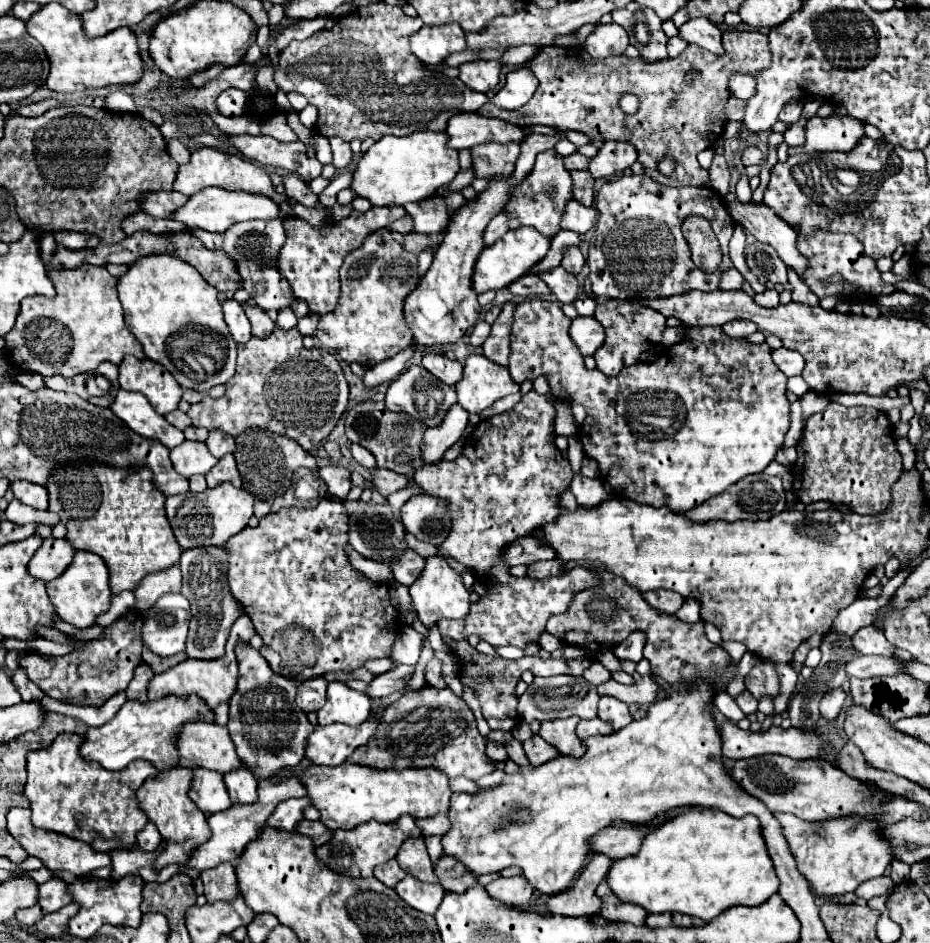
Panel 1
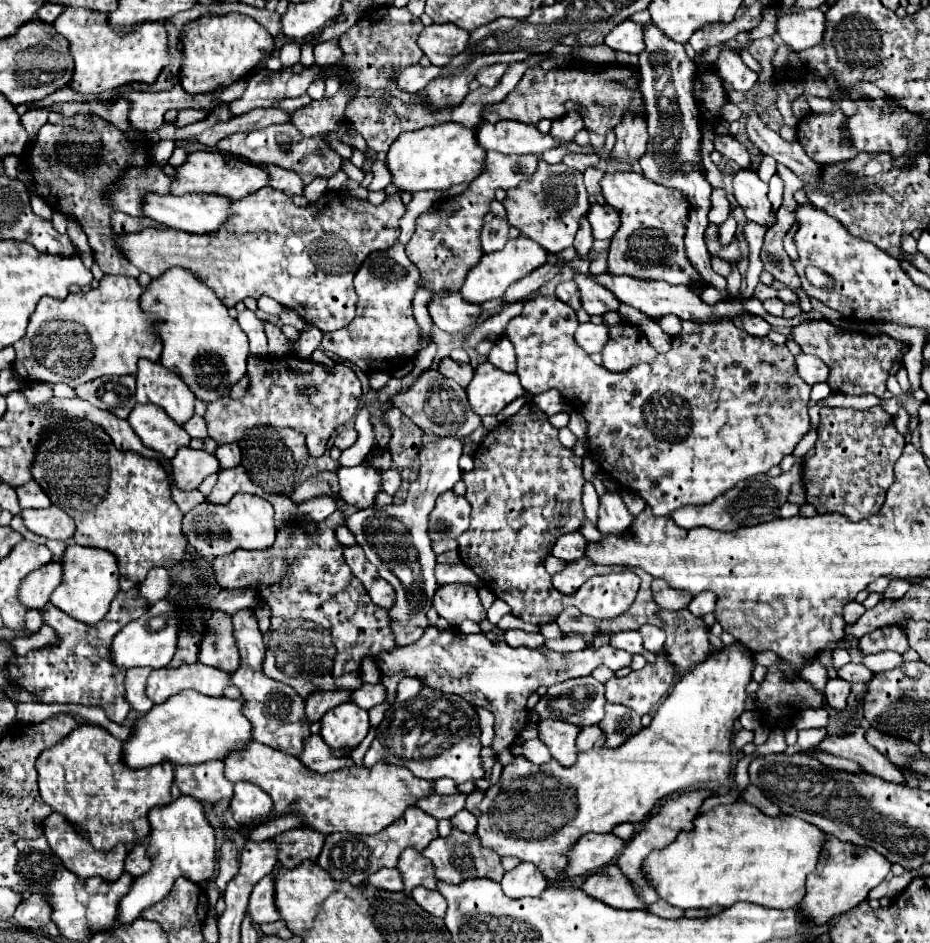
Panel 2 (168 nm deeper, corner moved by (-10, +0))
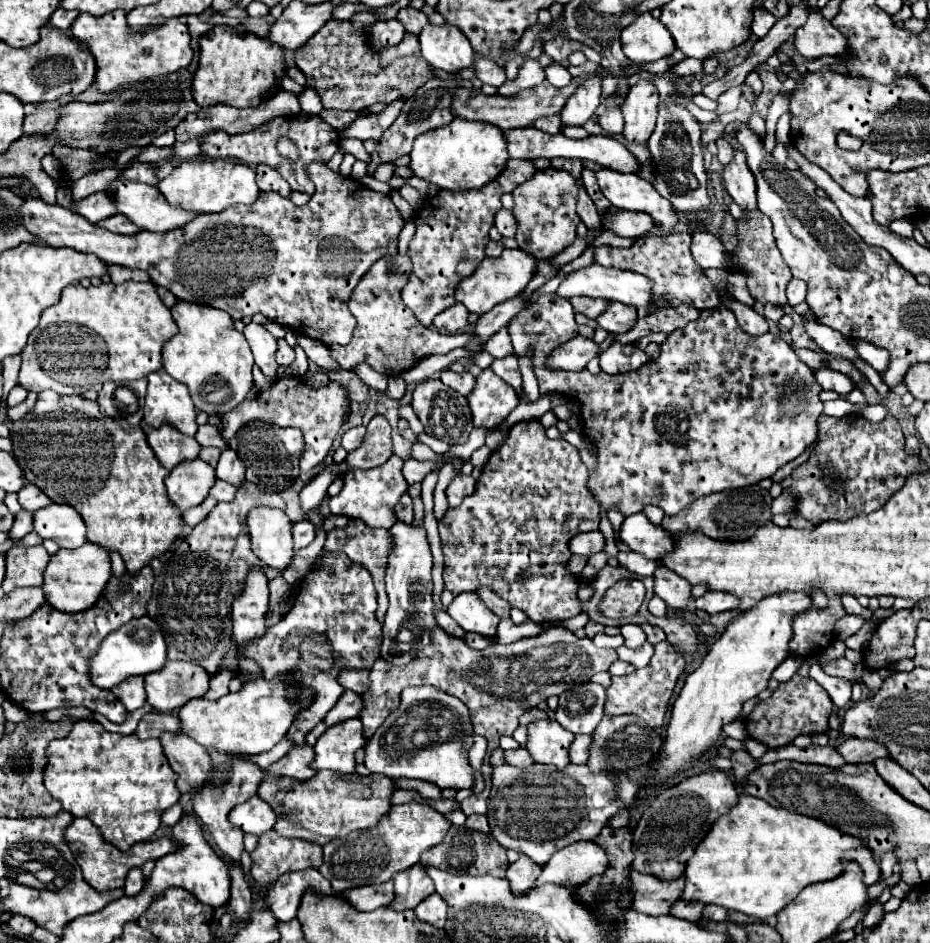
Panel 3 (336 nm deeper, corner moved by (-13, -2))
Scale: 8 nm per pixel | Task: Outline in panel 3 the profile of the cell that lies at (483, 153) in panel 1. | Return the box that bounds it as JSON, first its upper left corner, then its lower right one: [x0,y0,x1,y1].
[401,159,535,327]

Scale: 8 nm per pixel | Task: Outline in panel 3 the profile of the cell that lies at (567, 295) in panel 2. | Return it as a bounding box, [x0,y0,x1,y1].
[569,297,605,319]

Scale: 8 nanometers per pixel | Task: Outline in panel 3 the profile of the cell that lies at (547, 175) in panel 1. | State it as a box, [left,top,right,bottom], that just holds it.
[513,169,579,259]

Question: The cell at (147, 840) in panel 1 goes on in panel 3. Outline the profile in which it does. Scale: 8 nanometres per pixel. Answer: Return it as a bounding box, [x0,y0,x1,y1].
[125,869,143,895]

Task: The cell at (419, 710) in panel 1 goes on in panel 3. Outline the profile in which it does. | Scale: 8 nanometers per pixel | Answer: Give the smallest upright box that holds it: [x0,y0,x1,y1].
[365,687,473,789]

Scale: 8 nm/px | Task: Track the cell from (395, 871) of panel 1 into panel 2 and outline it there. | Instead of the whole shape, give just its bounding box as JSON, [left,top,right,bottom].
[366,869,404,891]

